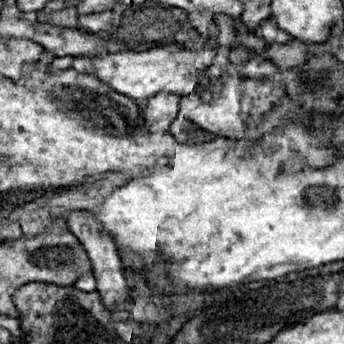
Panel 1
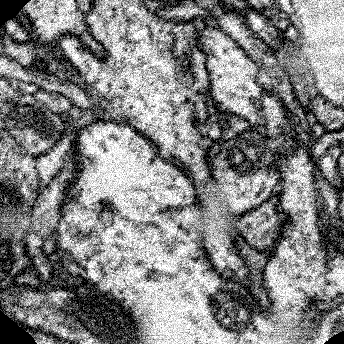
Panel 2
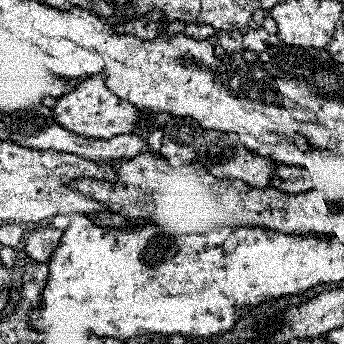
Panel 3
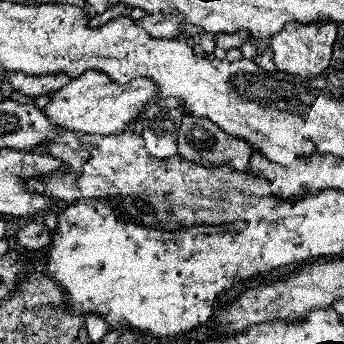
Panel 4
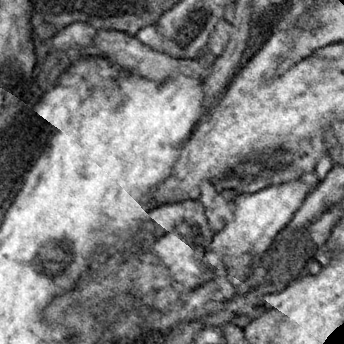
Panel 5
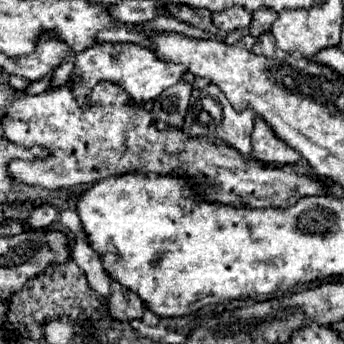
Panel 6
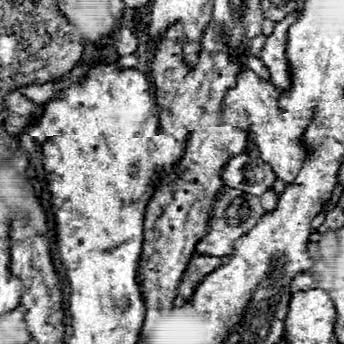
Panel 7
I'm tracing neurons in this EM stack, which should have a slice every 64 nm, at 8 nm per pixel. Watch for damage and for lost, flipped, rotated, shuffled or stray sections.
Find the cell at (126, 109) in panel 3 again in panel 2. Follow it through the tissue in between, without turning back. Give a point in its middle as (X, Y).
(234, 90)

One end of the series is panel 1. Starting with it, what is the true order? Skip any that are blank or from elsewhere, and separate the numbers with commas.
1, 5, 2, 6, 7, 4, 3

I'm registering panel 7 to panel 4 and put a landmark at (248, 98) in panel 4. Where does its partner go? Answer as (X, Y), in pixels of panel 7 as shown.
(266, 263)

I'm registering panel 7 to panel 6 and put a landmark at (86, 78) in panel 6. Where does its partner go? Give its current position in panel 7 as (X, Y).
(260, 99)

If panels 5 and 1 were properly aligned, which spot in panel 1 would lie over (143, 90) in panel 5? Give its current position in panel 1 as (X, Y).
(129, 247)

